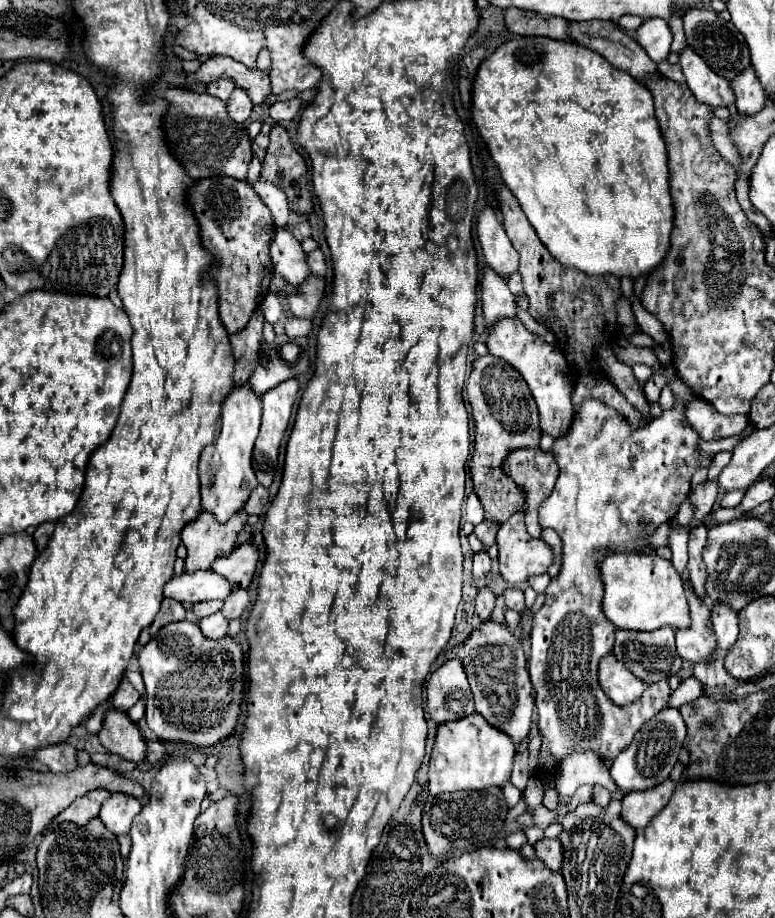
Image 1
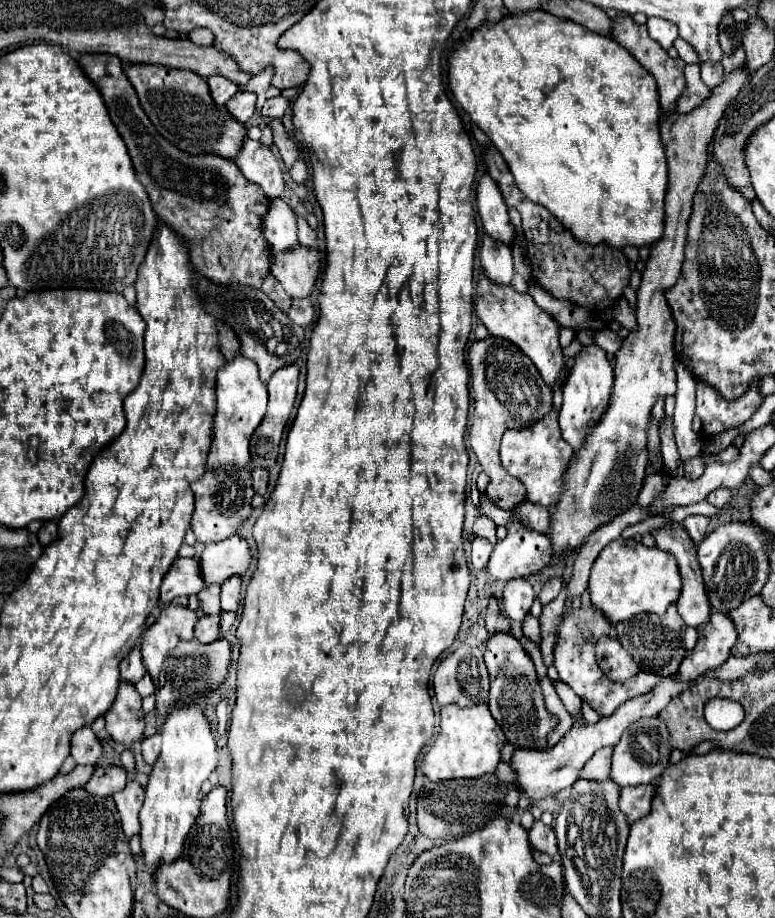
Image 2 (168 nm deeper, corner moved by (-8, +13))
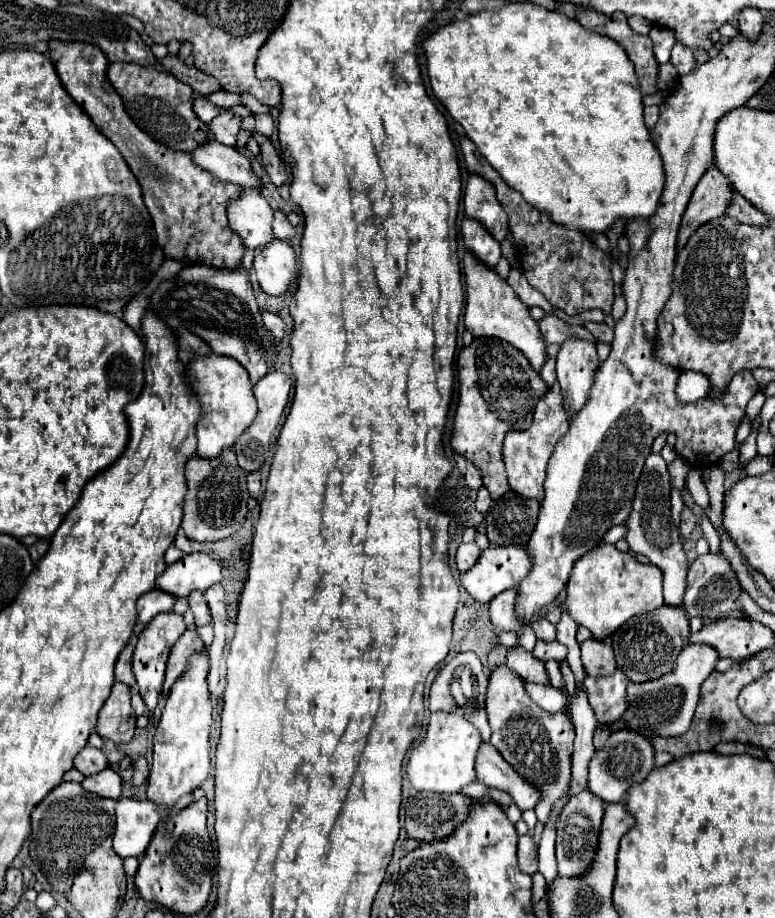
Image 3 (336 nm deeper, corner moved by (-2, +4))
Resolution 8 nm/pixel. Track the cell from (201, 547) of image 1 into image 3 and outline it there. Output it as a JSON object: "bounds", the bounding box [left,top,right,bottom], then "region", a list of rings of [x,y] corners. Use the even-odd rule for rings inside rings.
{"bounds":[181,450,247,542],"region":[[[223,450],[215,458],[199,458],[197,454],[187,462],[187,496],[183,502],[183,522],[181,528],[187,538],[203,542],[203,540],[219,540],[235,534],[247,516],[247,472],[239,468],[233,450]]]}

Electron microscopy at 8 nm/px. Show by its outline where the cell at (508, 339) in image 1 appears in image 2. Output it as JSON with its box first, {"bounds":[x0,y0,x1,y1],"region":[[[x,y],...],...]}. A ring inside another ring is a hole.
{"bounds":[475,275,565,389],"region":[[[481,275],[477,283],[475,311],[493,337],[503,337],[515,343],[527,357],[531,357],[543,381],[551,389],[559,381],[563,381],[565,359],[563,359],[563,351],[559,345],[559,323],[555,323],[545,311],[541,311],[531,299],[531,295],[519,295],[513,287],[499,287],[491,283],[485,275]]]}

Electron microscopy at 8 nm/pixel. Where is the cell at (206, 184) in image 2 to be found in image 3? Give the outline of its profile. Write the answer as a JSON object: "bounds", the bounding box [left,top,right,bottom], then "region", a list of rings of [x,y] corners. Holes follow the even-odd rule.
{"bounds":[47,40,245,268],"region":[[[49,40],[47,46],[57,76],[69,96],[85,110],[97,130],[119,148],[131,172],[139,180],[145,206],[153,216],[157,242],[167,252],[165,256],[181,260],[185,264],[203,260],[211,266],[237,268],[241,264],[245,246],[241,244],[239,236],[229,228],[225,208],[233,196],[239,196],[241,186],[217,180],[203,168],[195,168],[191,154],[169,150],[163,144],[157,144],[145,132],[141,132],[125,112],[121,96],[117,96],[115,88],[109,84],[105,76],[109,62],[97,46],[87,42],[61,40]]]}

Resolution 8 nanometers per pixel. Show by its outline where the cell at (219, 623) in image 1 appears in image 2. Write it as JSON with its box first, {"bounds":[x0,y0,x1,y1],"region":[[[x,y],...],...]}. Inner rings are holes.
{"bounds":[195,613,221,643],"region":[[[217,613],[217,615],[201,615],[199,617],[199,621],[195,625],[195,635],[197,635],[199,641],[209,643],[209,641],[219,639],[219,635],[221,635],[219,617],[221,617],[221,613]]]}

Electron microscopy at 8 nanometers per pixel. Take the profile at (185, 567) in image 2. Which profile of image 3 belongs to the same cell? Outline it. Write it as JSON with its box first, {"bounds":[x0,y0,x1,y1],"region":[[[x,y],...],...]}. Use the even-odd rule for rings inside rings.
{"bounds":[137,588,175,624],"region":[[[153,588],[151,592],[143,594],[137,600],[137,620],[147,624],[151,618],[155,618],[161,612],[171,612],[175,604],[175,596],[169,596],[167,592],[161,592]]]}

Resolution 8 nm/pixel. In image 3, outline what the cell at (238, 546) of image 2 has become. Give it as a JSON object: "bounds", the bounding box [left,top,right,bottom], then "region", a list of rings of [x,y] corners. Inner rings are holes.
{"bounds":[155,552,223,596],"region":[[[191,552],[187,554],[185,558],[181,558],[179,562],[171,564],[165,568],[165,572],[161,576],[157,576],[155,580],[155,586],[163,592],[169,592],[173,596],[189,596],[193,590],[207,590],[209,586],[221,582],[221,576],[223,576],[223,564],[213,560],[209,554],[203,554],[203,552]]]}

